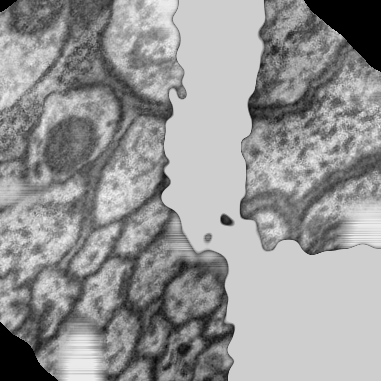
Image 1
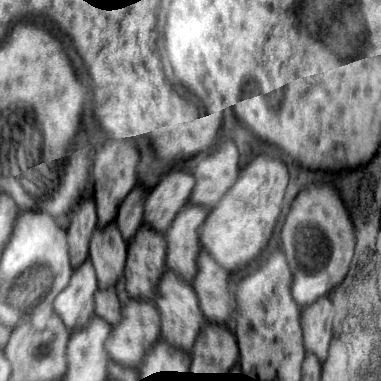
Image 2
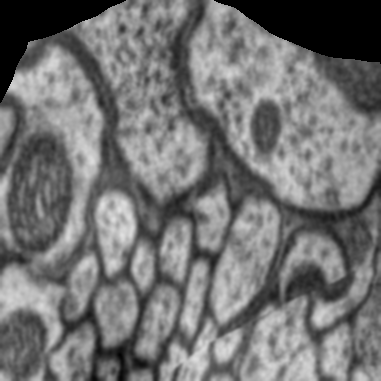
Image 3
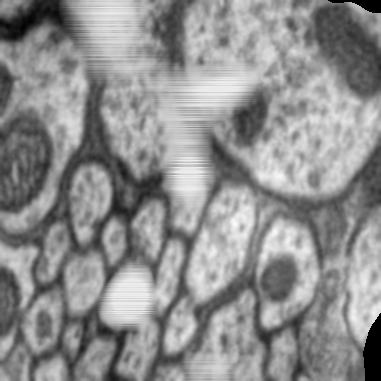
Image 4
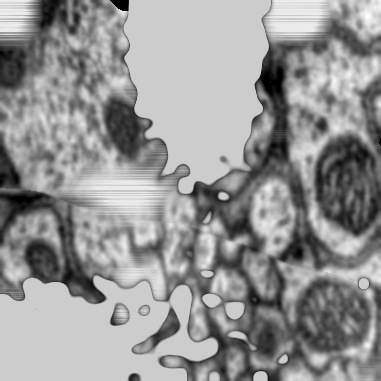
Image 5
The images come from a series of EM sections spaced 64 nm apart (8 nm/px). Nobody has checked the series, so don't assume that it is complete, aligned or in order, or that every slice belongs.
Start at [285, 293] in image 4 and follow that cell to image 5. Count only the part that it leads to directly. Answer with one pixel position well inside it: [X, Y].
[31, 256]

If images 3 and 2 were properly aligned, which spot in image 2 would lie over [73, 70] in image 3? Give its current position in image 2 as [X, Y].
[46, 48]

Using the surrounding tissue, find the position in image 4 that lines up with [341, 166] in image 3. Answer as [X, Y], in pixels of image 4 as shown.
[329, 148]

